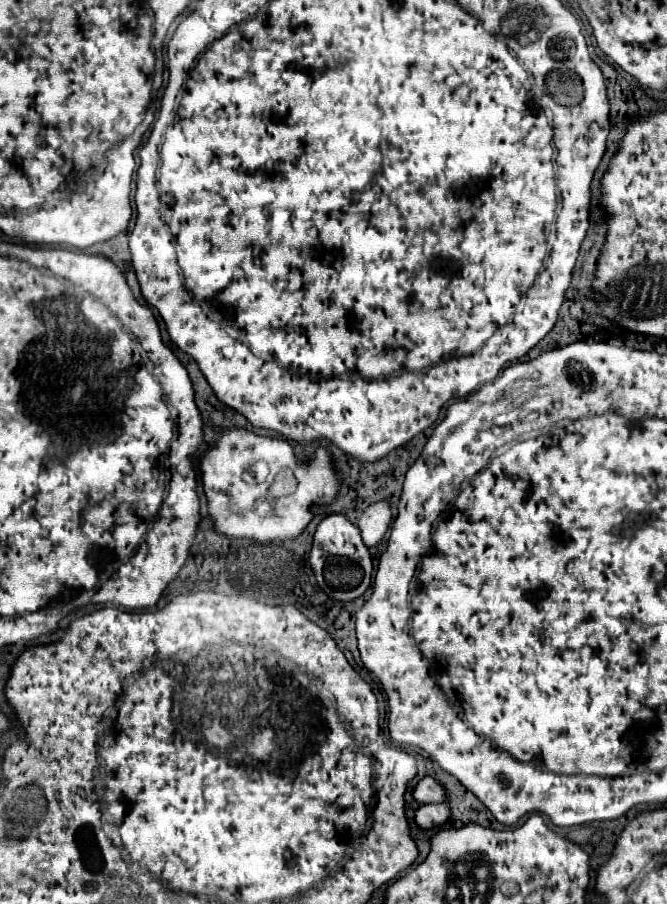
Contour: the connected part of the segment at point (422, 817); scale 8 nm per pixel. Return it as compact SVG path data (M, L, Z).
M439 803L439 805L421 805L415 813L415 823L421 829L433 829L441 827L449 819L449 805Z

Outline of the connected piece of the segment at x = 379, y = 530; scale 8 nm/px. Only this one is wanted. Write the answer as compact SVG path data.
M377 501L377 503L369 505L359 519L363 543L367 547L375 547L383 539L383 535L387 533L391 519L393 519L393 513L391 513L389 501Z

